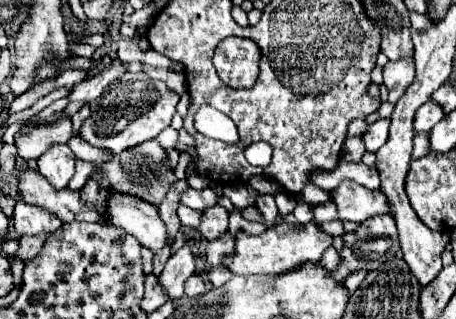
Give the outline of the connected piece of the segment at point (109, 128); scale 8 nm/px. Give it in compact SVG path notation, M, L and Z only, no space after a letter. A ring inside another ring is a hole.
M127 72L123 78L111 82L105 92L89 104L91 114L83 120L81 138L91 146L111 150L115 154L157 138L169 124L175 114L179 94L169 90L163 82L151 80L143 72Z

